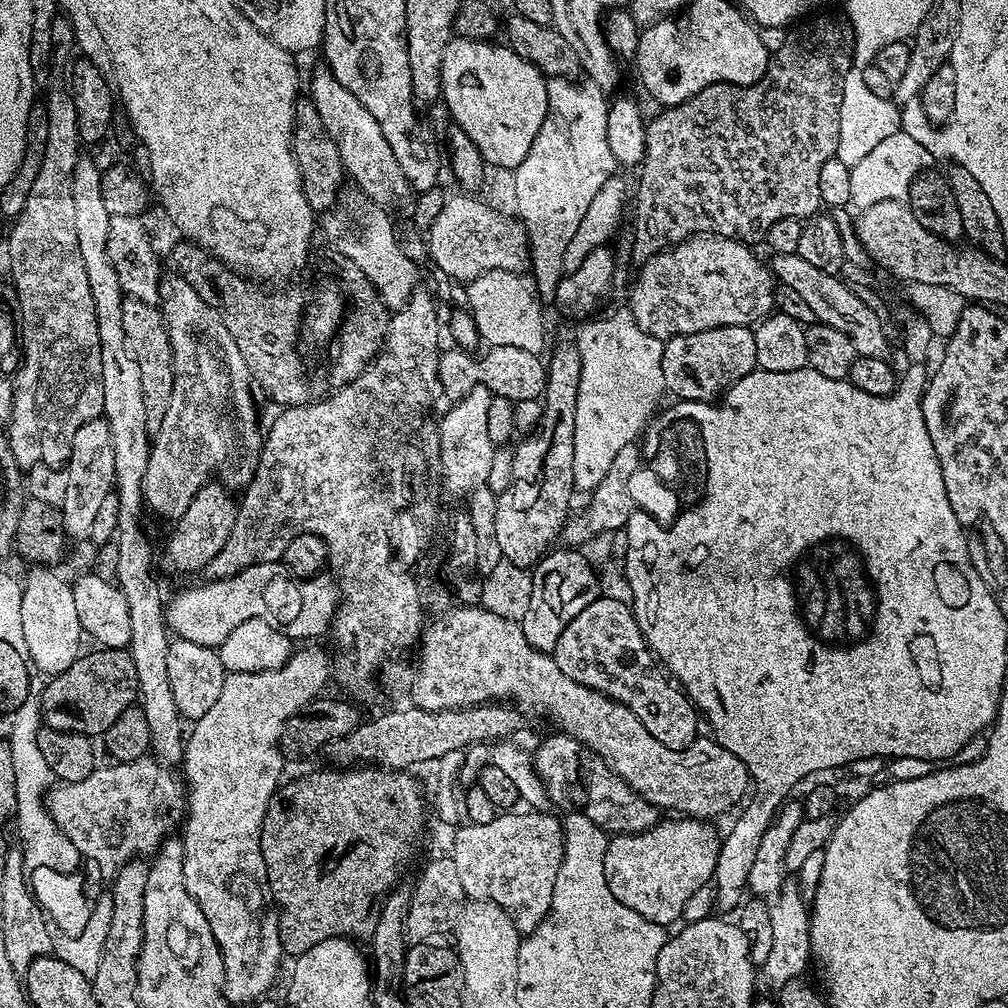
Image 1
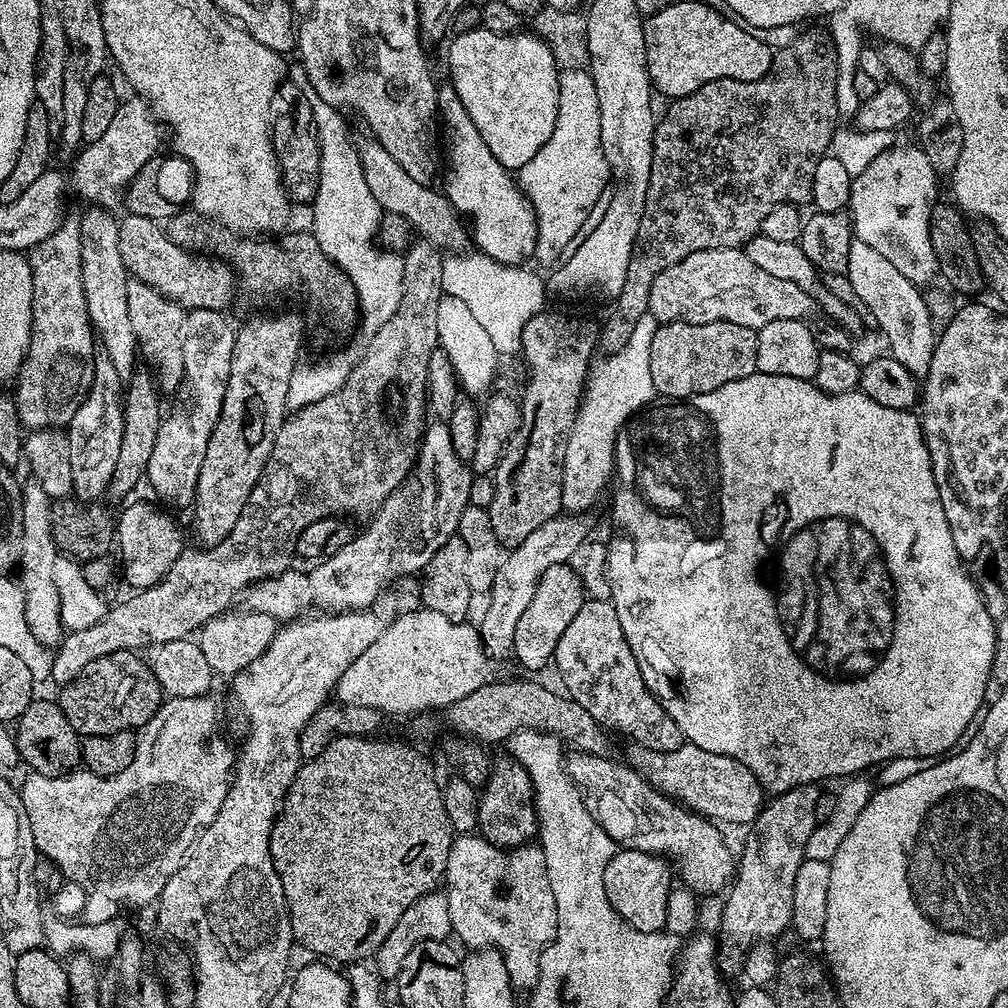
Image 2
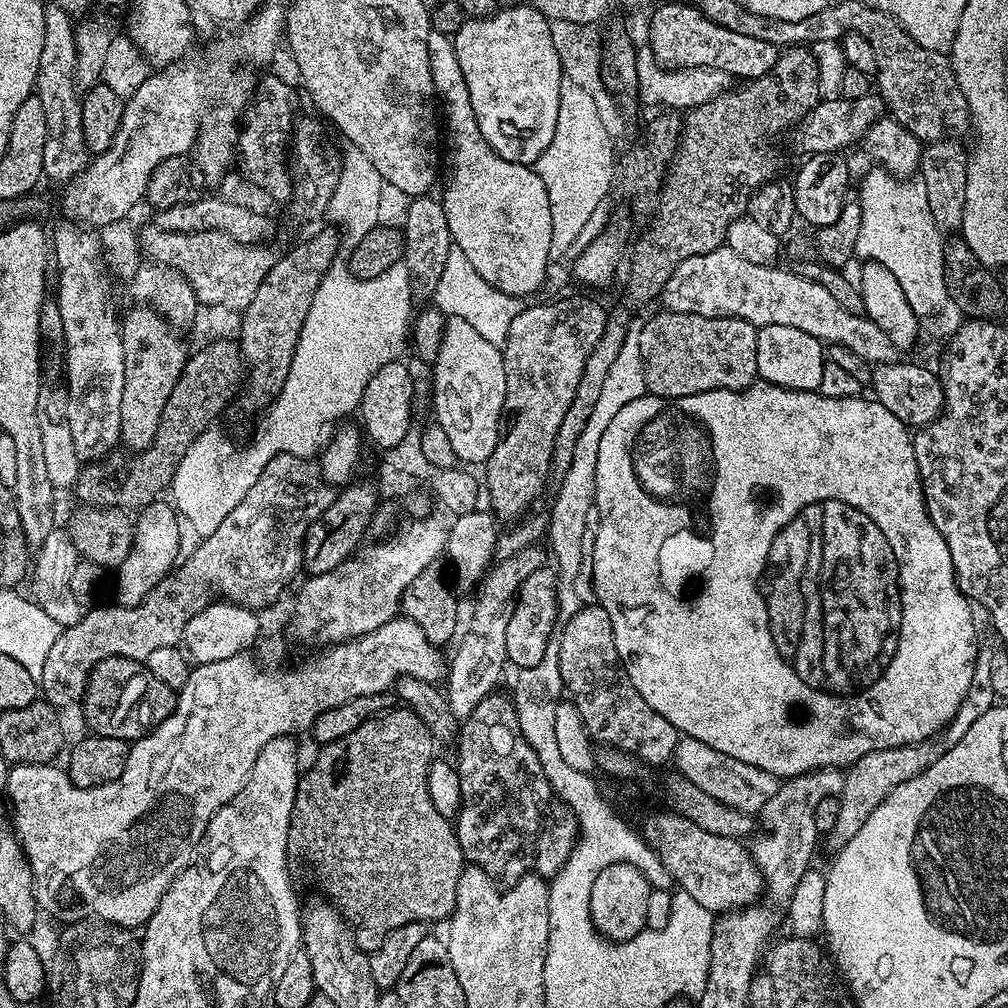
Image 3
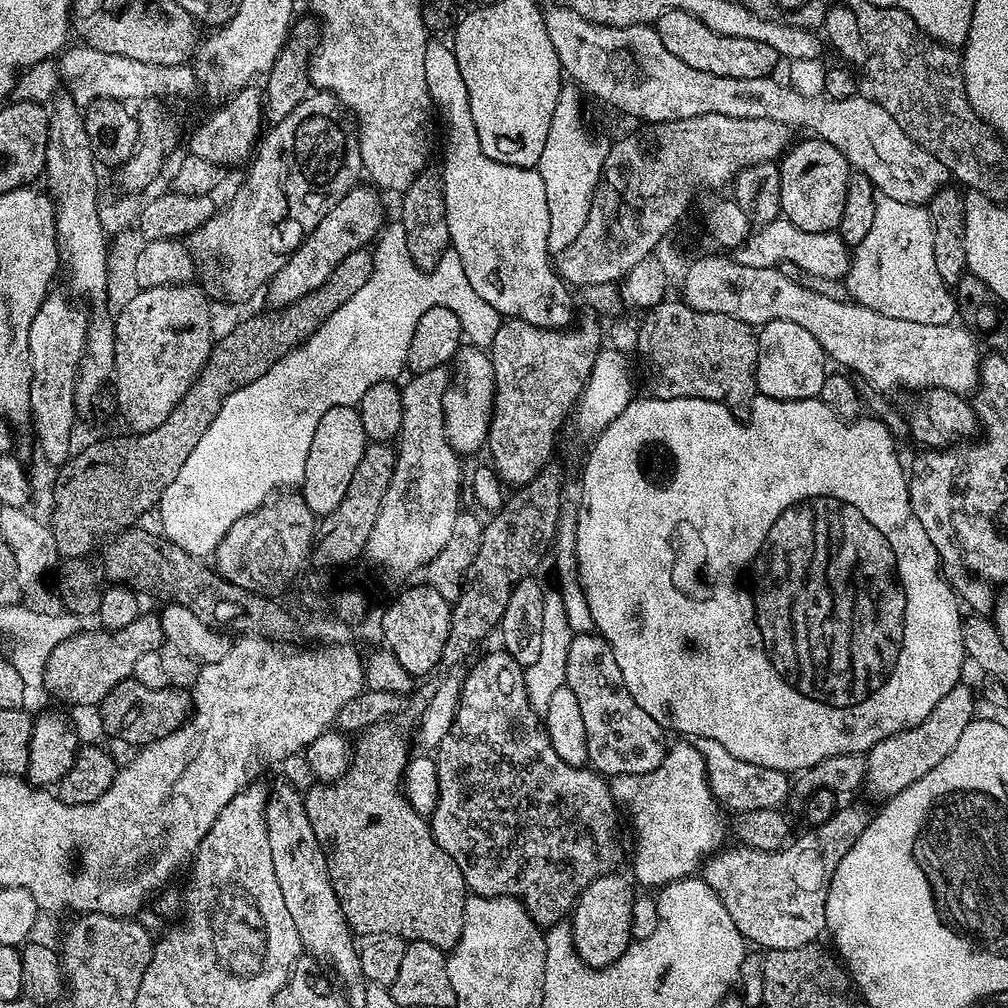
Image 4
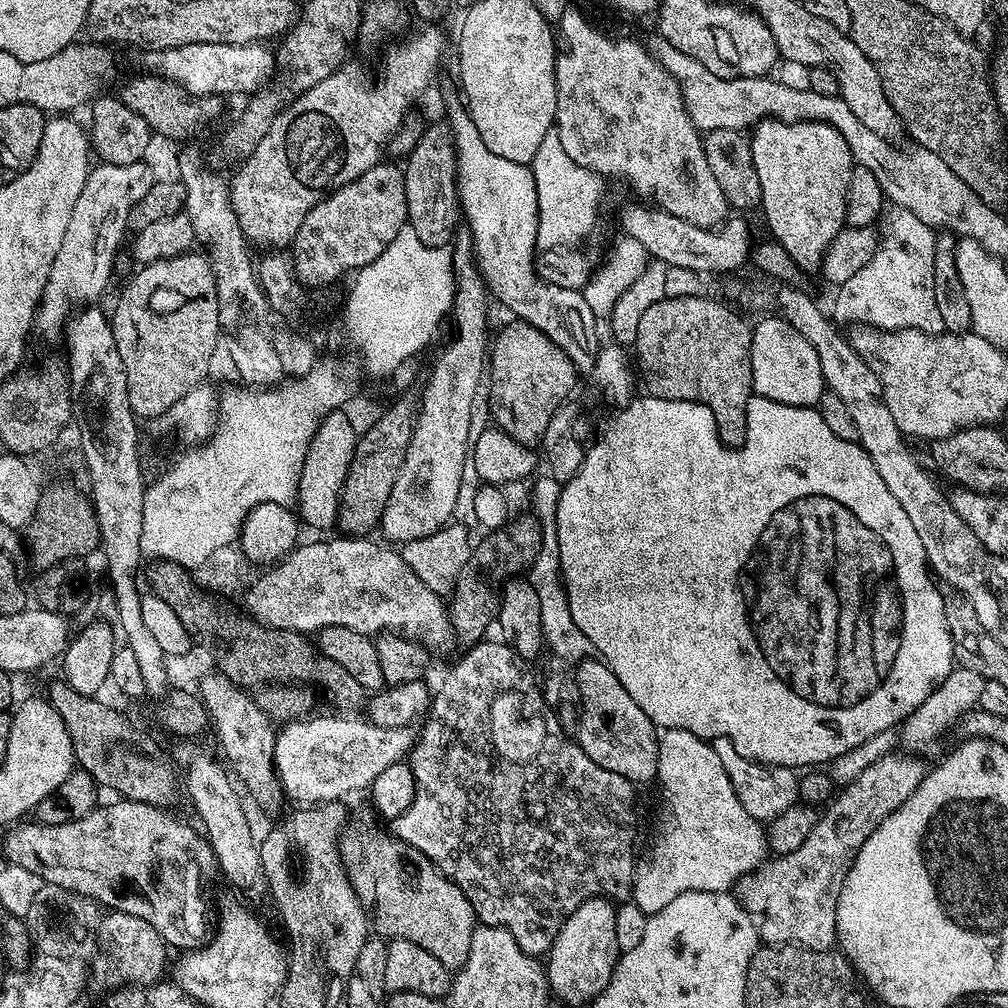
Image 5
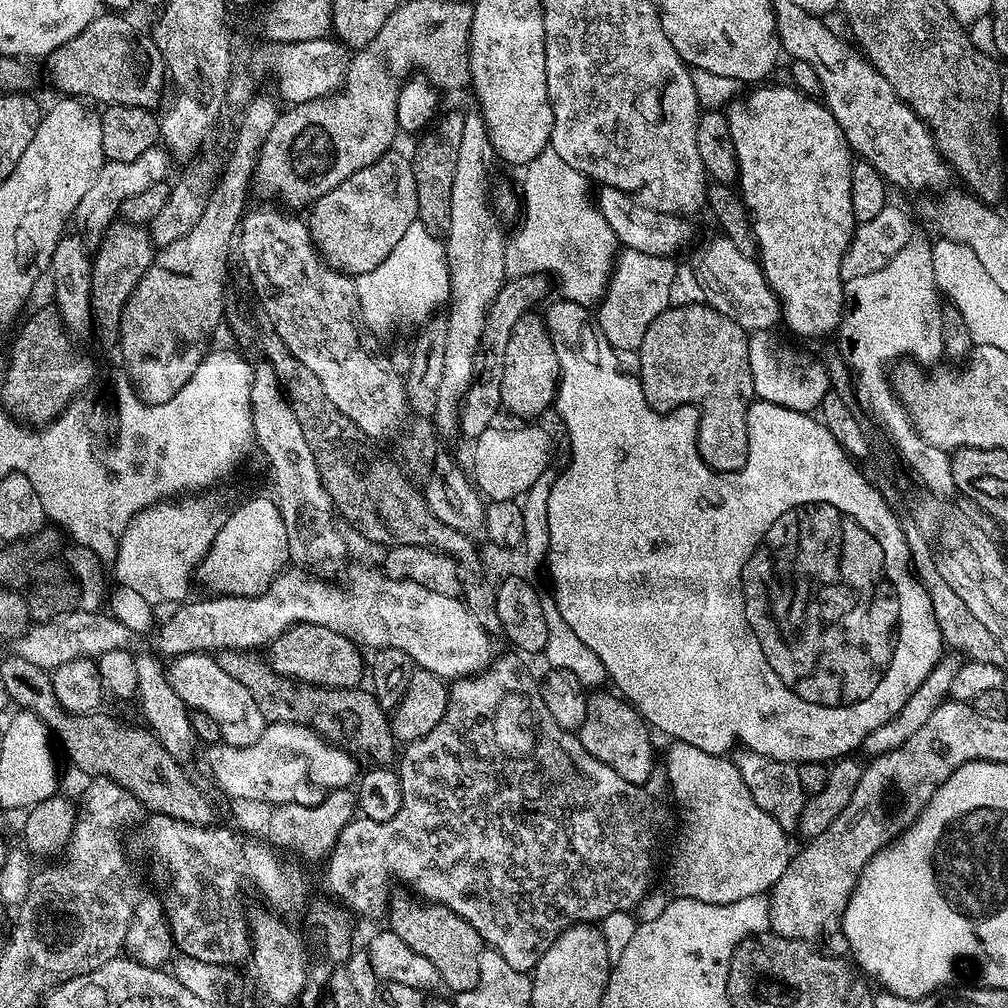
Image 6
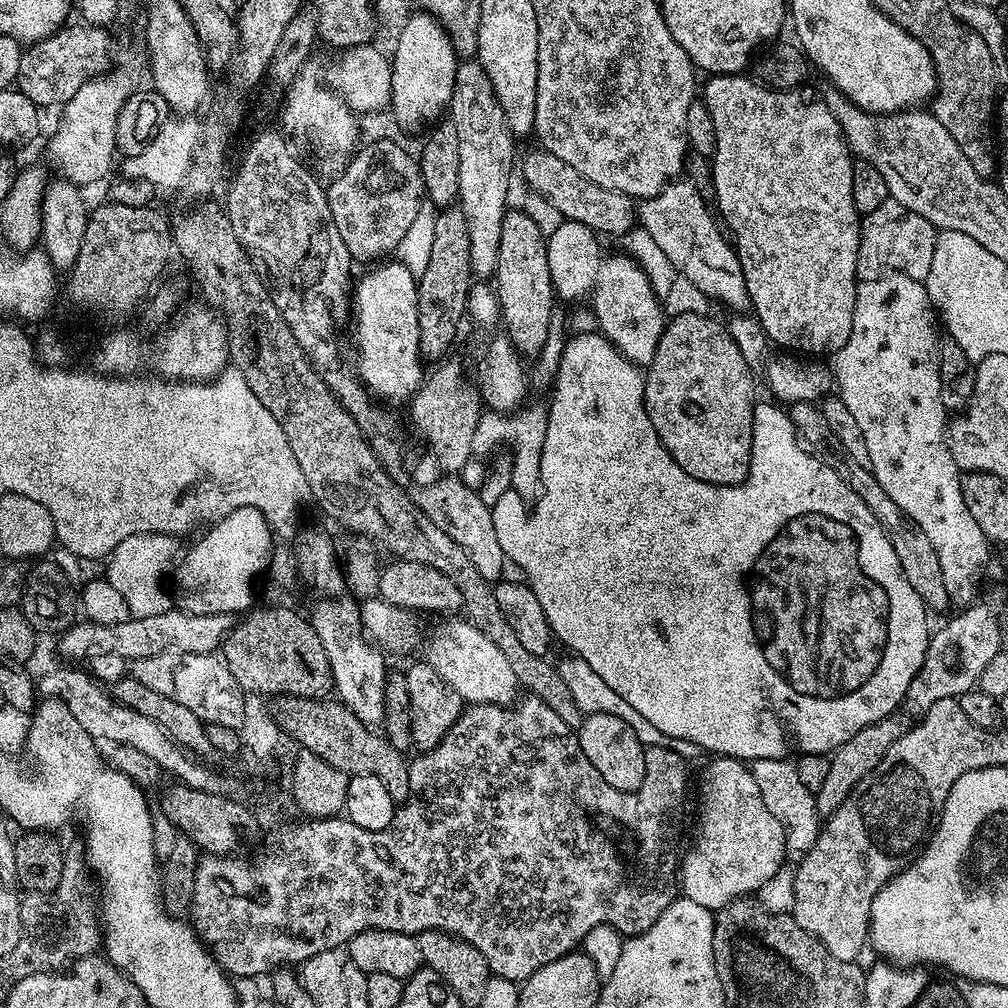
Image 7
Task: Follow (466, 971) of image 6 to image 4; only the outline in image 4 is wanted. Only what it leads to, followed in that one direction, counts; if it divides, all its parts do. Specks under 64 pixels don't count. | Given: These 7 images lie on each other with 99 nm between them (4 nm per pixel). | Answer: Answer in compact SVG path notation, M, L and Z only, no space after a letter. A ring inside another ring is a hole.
M396 718L380 720L377 724L371 724L369 728L365 728L363 732L359 733L357 740L360 741L357 744L355 741L354 755L351 757L348 769L344 771L343 776L339 776L331 782L313 783L313 788L309 792L305 791L303 793L306 818L310 818L310 826L314 826L314 838L318 838L321 848L324 849L324 857L328 863L328 873L332 879L336 897L340 899L344 917L348 920L348 927L357 937L363 938L370 934L400 936L405 942L421 940L422 942L430 942L430 946L451 950L460 941L460 935L462 934L464 902L466 899L464 875L458 866L458 862L454 862L454 858L450 858L450 854L446 854L446 850L442 850L442 846L438 846L438 842L432 833L431 823L425 817L420 816L418 810L414 810L414 806L410 806L410 802L404 796L402 785L404 783L404 771L410 759L410 751L408 752L408 740L404 737L404 728L399 724L400 722Z

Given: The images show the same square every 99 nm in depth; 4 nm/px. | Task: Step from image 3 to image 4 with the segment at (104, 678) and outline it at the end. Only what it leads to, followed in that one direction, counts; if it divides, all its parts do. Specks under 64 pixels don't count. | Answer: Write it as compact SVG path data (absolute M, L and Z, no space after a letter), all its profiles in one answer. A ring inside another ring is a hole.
M134 678L121 680L101 701L98 711L105 730L134 748L141 748L154 741L168 737L185 723L191 715L192 696L189 689L166 687L152 688L143 686Z

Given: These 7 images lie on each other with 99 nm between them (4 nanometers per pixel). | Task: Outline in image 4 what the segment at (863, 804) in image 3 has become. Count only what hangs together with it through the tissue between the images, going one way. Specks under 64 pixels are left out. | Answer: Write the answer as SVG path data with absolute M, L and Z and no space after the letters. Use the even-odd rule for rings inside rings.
M961 682L934 706L934 710L927 718L918 725L917 728L907 728L890 738L882 738L866 754L868 762L868 774L866 777L866 789L872 796L887 798L906 790L906 786L914 786L922 774L929 770L934 770L950 750L958 743L958 737L962 735L962 730L977 715L976 702L978 704L977 693L971 692L966 686L967 683Z

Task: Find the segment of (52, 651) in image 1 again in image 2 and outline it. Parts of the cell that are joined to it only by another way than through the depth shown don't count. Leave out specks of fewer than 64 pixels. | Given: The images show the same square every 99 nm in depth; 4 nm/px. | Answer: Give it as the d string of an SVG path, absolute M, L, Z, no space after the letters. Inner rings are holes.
M35 478L23 485L24 505L22 506L22 558L18 565L18 585L24 592L26 626L40 644L59 645L66 629L60 623L60 603L58 602L58 586L54 578L54 562L58 549L52 533L53 499L42 490Z

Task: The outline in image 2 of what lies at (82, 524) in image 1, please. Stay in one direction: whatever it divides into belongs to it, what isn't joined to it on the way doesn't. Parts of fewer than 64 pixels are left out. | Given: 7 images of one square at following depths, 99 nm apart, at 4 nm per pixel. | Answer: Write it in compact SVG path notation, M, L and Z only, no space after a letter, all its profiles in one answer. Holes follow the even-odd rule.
M99 355L91 390L83 400L82 406L75 411L74 418L66 426L65 436L70 453L72 488L77 499L92 502L101 499L107 493L115 463L118 462L119 447L122 444L123 392L124 382L114 369L114 364L107 356Z

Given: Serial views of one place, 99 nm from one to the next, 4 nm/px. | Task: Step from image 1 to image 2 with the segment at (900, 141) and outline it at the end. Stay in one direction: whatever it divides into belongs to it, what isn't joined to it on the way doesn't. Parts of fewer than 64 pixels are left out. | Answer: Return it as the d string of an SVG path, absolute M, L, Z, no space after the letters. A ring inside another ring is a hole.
M919 146L888 148L852 181L847 211L852 218L855 239L874 246L890 258L910 282L925 286L937 279L934 250L930 246L930 218L936 196L938 174Z

